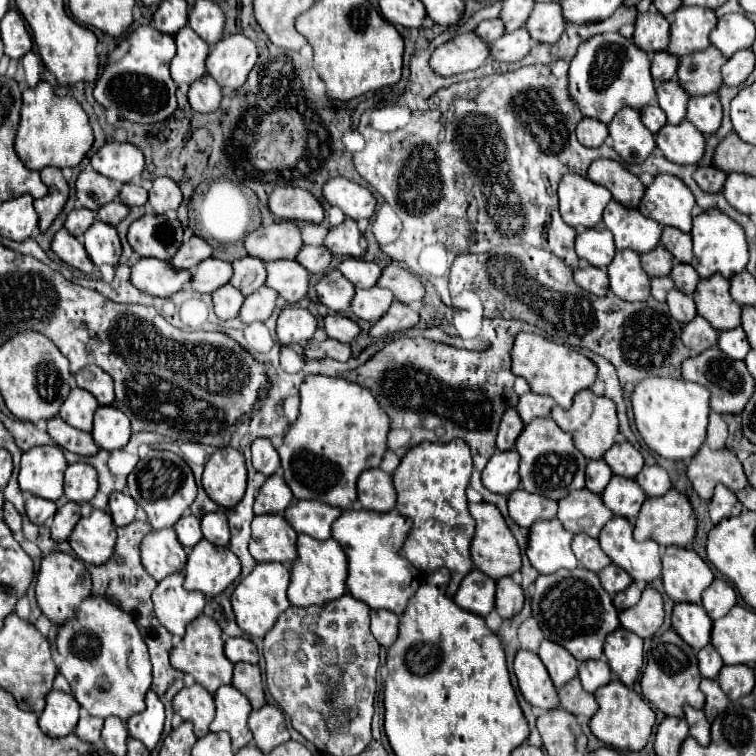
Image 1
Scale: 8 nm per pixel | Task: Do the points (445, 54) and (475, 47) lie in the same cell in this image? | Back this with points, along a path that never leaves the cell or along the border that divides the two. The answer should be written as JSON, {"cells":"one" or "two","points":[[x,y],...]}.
{"cells":"one","points":[[460,54]]}

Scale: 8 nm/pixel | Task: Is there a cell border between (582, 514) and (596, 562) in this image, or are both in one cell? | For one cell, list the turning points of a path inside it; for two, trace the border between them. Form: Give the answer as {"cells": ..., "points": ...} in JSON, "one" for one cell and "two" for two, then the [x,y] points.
{"cells":"two","points":[[574,534],[584,532],[588,535],[591,535],[592,537],[598,538]]}

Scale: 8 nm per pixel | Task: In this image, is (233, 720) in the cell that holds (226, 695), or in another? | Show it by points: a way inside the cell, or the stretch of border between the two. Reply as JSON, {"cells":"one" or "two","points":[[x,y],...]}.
{"cells":"one","points":[[231,708]]}

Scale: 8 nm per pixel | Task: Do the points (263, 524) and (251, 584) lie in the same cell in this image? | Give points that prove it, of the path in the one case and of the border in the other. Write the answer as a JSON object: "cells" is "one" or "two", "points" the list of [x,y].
{"cells":"two","points":[[257,562],[278,562],[290,567]]}

